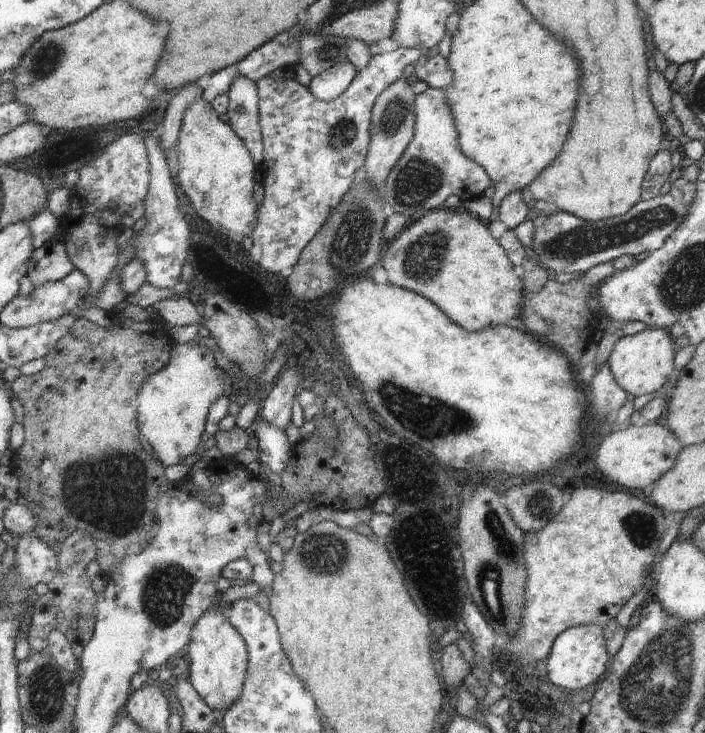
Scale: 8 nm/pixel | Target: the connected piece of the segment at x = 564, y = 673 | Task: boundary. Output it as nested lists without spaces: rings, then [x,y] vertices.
[[[584,625],[561,632],[553,642],[547,658],[547,676],[554,684],[576,691],[594,684],[607,671],[610,663],[603,628],[598,625]]]

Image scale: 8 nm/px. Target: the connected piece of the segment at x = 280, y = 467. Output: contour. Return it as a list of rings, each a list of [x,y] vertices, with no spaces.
[[[264,419],[256,426],[259,461],[266,464],[272,472],[281,475],[291,457],[291,445],[286,433]]]

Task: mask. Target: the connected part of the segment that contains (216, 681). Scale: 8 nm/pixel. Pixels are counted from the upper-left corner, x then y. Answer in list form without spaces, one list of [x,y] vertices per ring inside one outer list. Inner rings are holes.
[[[219,605],[208,609],[192,627],[188,641],[190,684],[198,696],[218,713],[231,707],[241,695],[248,668],[248,651],[240,633]]]

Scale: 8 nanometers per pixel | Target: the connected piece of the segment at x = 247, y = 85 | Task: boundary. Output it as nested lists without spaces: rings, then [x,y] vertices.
[[[245,76],[236,77],[226,95],[229,98],[227,124],[243,140],[254,164],[260,164],[264,160],[264,151],[256,83]]]

